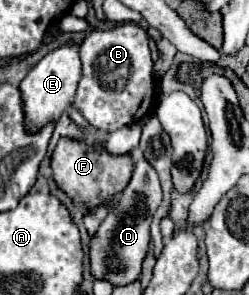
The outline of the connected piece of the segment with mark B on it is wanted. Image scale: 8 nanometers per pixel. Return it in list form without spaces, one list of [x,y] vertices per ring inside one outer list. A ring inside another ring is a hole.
[[[117,24],[111,30],[95,28],[81,44],[81,62],[83,74],[73,104],[93,128],[113,132],[151,112],[155,94],[153,60],[147,46],[147,34],[141,26]]]

